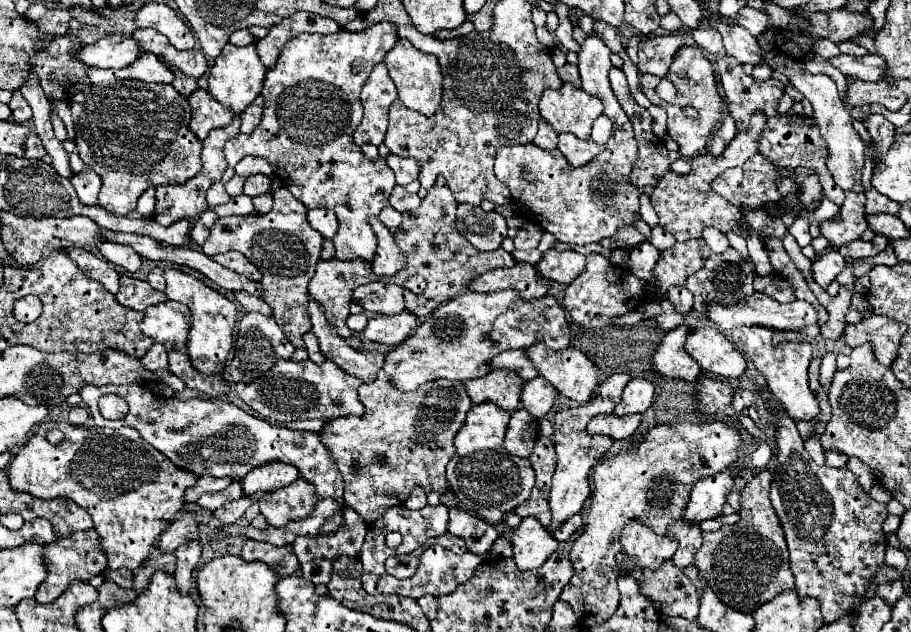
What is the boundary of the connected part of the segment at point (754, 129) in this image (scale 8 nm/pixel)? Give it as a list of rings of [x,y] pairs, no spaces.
[[[760,113],[752,115],[752,125],[748,129],[748,133],[738,133],[730,145],[726,145],[726,149],[722,151],[722,155],[712,155],[712,153],[704,153],[704,155],[696,155],[694,159],[690,159],[692,171],[686,175],[676,175],[672,171],[668,171],[658,185],[654,187],[654,191],[650,193],[650,201],[652,207],[660,219],[660,225],[670,231],[676,241],[690,241],[690,239],[702,239],[702,231],[706,227],[716,227],[718,231],[726,233],[736,233],[740,237],[748,237],[750,231],[742,229],[742,213],[738,207],[730,205],[724,201],[724,197],[720,197],[718,193],[712,191],[710,183],[724,173],[730,167],[742,165],[748,157],[758,153],[758,137],[762,133],[762,127],[766,125],[766,119]]]

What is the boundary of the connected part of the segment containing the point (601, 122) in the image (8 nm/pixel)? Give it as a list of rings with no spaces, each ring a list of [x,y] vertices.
[[[598,117],[594,121],[594,127],[592,127],[592,135],[590,139],[598,145],[604,145],[612,135],[612,125],[610,125],[610,119],[608,117]]]

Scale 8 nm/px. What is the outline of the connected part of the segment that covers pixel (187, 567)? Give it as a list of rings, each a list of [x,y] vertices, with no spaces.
[[[192,541],[190,545],[180,545],[174,555],[176,555],[176,571],[174,571],[174,579],[178,583],[178,591],[182,595],[190,593],[190,585],[192,585],[192,571],[198,565],[202,553],[202,545],[198,541]]]

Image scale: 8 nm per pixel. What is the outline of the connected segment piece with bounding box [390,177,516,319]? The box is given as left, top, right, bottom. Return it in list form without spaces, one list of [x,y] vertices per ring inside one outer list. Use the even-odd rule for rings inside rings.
[[[438,177],[438,181],[434,183],[432,189],[428,189],[428,195],[420,207],[404,213],[402,227],[394,235],[398,247],[404,249],[404,253],[406,253],[408,267],[402,273],[398,273],[398,277],[392,277],[390,281],[394,281],[396,285],[404,285],[406,279],[412,275],[422,275],[428,281],[428,287],[422,295],[404,291],[406,311],[414,313],[418,319],[428,317],[438,305],[466,293],[468,291],[466,281],[470,281],[486,271],[498,269],[498,267],[514,267],[516,265],[514,257],[508,251],[504,251],[502,247],[496,251],[478,251],[468,243],[468,239],[464,235],[460,235],[460,231],[454,225],[458,201],[454,199],[446,181],[442,177]]]

